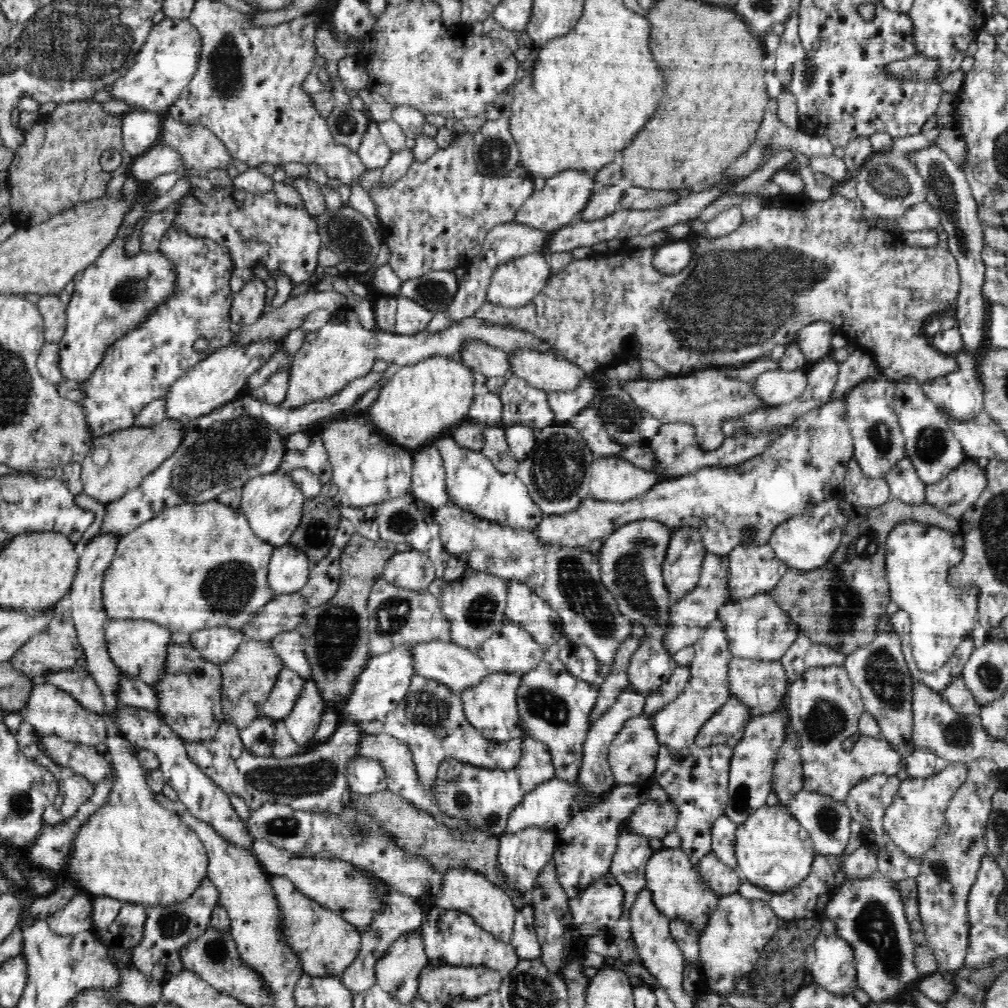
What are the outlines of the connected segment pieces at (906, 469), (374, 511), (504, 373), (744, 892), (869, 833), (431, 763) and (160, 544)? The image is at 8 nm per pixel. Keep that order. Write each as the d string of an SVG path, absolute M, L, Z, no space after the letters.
M907 457L900 460L883 478L888 482L893 499L906 505L925 503L925 482L917 476L913 463Z
M412 492L408 495L394 498L390 501L377 503L362 508L338 505L342 517L346 517L354 523L356 533L373 541L392 541L394 543L404 542L410 544L414 550L426 552L436 570L436 577L444 581L453 581L464 574L468 563L460 558L448 554L440 540L436 515L426 503L416 498Z
M466 340L460 347L461 362L470 369L481 372L486 378L507 379L512 375L508 355L503 350L488 346L479 340Z
M815 853L815 860L812 863L810 874L803 880L802 883L794 887L791 891L785 893L776 893L768 890L764 890L762 887L744 880L739 886L738 892L746 900L760 900L767 903L772 911L778 916L781 922L792 921L795 919L818 919L821 920L824 916L825 906L828 905L830 897L835 892L834 889L834 877L836 873L836 867L833 868L828 862L826 855Z
M874 775L852 787L846 798L846 806L849 808L852 820L860 823L862 834L860 837L863 846L866 846L877 856L878 871L886 873L888 877L898 882L905 878L917 877L920 867L922 867L922 858L910 858L904 854L896 848L883 829L883 816L886 814L892 799L898 795L900 786L902 786L902 781L896 775Z
M415 673L409 683L406 696L383 721L383 732L397 738L409 748L418 779L422 781L422 788L432 788L442 760L454 759L480 769L504 771L511 770L518 764L523 738L504 742L484 738L480 731L467 721L459 694L437 680L420 676L418 673Z
M218 500L203 504L180 504L165 508L158 516L132 529L116 547L116 556L103 576L103 605L106 618L130 617L150 620L172 632L198 632L214 627L242 630L250 617L274 598L268 584L273 550L252 532L245 514Z

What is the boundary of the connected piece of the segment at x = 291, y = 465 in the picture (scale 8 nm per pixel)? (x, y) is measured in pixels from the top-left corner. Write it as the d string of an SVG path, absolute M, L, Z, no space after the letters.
M311 432L311 437L310 445L304 452L295 454L295 452L287 450L278 472L289 474L296 468L306 468L316 474L324 484L330 480L333 469L331 468L329 455L324 447L322 438L318 434L315 436L314 432Z

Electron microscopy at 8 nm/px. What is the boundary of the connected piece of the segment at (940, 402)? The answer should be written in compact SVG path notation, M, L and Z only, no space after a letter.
M966 353L953 354L958 370L924 384L924 394L945 413L959 422L972 420L983 410L984 397L975 371L976 362Z

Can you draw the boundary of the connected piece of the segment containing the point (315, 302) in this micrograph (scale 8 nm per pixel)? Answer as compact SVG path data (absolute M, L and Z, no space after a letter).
M324 290L324 292L310 292L295 297L289 297L282 306L264 313L256 322L243 325L240 332L233 339L243 343L274 337L277 341L286 337L291 330L298 328L302 321L313 310L329 310L341 313L346 309L346 296L340 292Z

